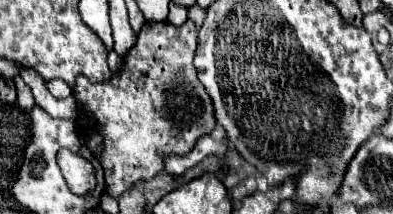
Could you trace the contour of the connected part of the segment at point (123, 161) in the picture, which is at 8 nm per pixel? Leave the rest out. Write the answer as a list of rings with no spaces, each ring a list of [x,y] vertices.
[[[187,20],[183,26],[171,26],[169,22],[147,22],[143,32],[137,36],[135,48],[127,54],[125,66],[119,74],[103,84],[91,84],[85,76],[79,76],[75,96],[87,112],[87,120],[81,124],[81,132],[99,128],[105,136],[103,152],[99,158],[111,196],[117,198],[139,180],[151,180],[163,170],[163,158],[167,154],[187,154],[203,134],[209,134],[215,128],[211,98],[195,76],[195,48],[197,26],[191,20]]]

